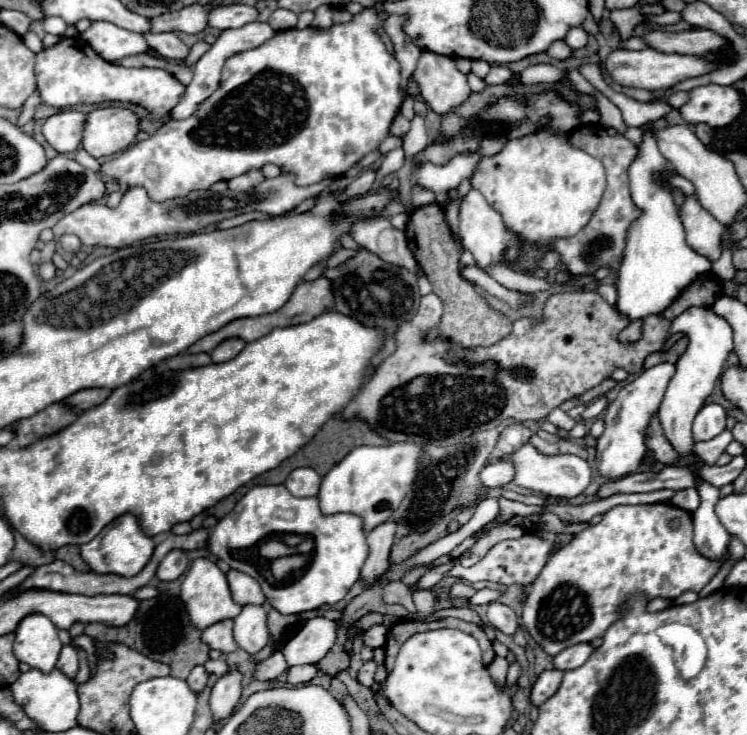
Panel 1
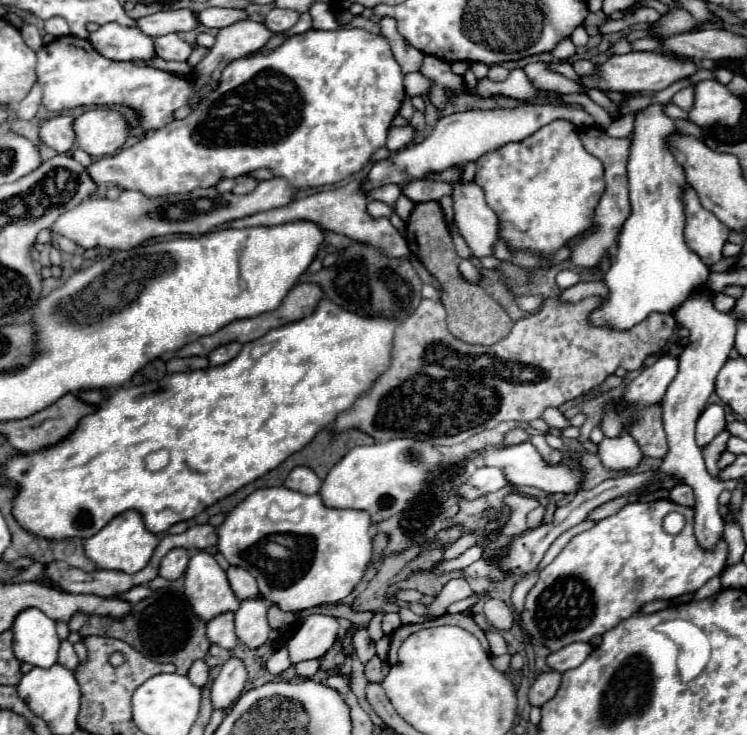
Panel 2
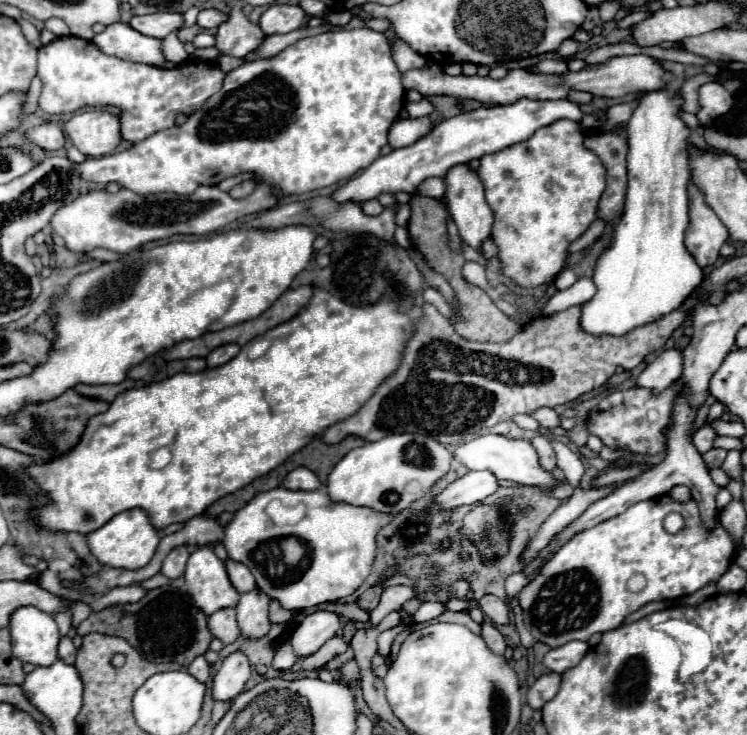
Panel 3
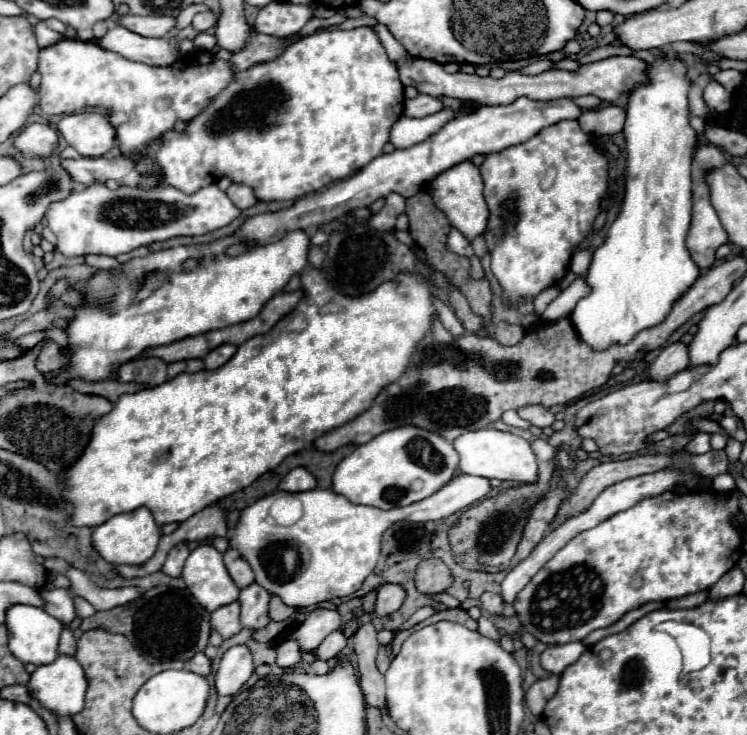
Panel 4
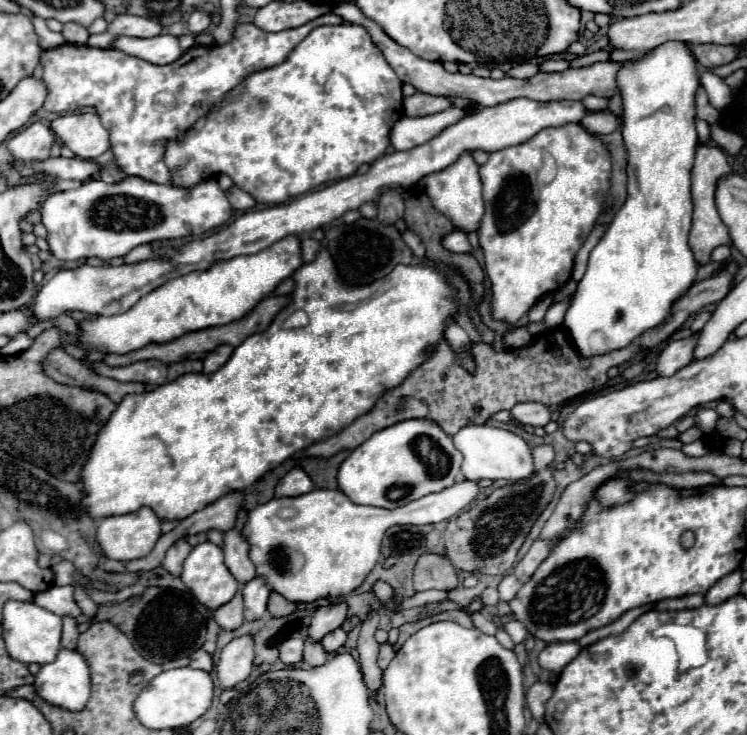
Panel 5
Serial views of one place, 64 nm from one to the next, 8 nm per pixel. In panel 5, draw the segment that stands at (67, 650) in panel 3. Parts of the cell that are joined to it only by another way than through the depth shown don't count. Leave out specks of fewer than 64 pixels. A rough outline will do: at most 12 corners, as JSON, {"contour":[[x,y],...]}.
{"contour":[[64,618],[62,648],[74,650],[78,626],[74,618]]}

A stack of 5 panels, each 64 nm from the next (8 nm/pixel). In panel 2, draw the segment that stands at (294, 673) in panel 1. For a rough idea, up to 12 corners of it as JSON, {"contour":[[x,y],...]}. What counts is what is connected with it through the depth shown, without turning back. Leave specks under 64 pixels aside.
{"contour":[[318,660],[296,664],[298,678],[312,678],[320,666]]}

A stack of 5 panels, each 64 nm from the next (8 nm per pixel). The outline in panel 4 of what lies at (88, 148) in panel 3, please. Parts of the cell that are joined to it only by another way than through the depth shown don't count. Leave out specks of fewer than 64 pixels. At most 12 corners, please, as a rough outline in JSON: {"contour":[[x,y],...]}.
{"contour":[[106,114],[64,116],[58,130],[78,154],[104,156],[116,142]]}

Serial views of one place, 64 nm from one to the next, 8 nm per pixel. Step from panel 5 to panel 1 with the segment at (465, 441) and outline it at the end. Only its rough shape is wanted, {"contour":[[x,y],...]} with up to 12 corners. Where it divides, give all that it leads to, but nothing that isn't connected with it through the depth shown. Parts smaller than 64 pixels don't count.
{"contour":[[526,444],[514,482],[552,498],[580,496],[592,470],[574,454]]}

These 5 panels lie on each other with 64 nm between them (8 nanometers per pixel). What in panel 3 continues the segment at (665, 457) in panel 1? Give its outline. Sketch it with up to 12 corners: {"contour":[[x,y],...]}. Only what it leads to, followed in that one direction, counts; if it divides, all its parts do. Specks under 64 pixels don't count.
{"contour":[[680,384],[658,396],[615,390],[588,416],[590,434],[638,454],[666,450]]}

